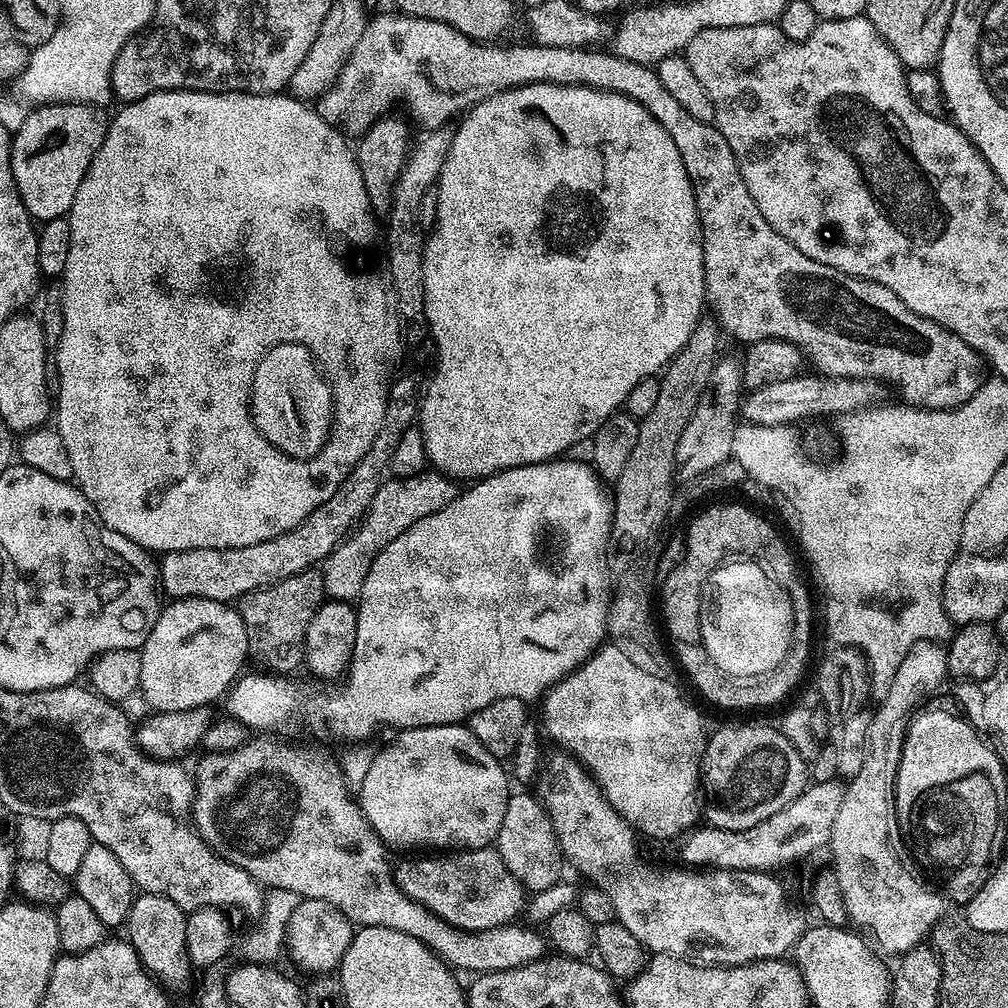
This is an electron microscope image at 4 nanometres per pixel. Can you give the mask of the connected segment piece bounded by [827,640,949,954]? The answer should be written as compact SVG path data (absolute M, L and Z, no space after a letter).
M923 640L914 646L902 658L902 666L898 666L898 674L890 682L888 691L883 693L881 702L872 712L866 762L862 762L862 770L847 781L842 806L838 810L838 818L834 818L834 830L828 839L827 847L832 848L831 867L836 873L836 887L844 899L844 908L848 911L849 919L855 924L861 924L872 931L871 939L878 945L879 951L903 954L921 943L920 940L931 933L938 918L946 911L945 897L935 888L927 888L920 877L921 871L901 851L903 843L899 819L896 817L896 779L898 778L899 762L903 754L904 736L914 713L921 707L920 703L931 692L940 688L943 680L949 679L948 654L943 643L935 640Z

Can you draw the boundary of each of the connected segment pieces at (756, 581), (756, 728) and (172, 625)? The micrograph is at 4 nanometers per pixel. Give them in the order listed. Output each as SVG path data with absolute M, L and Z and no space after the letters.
M743 558L716 568L704 586L700 609L700 643L728 676L772 672L792 645L792 603L788 593L762 565Z
M728 724L707 737L704 745L704 763L702 765L702 816L711 827L722 830L750 830L758 822L766 822L770 814L778 814L809 783L809 765L786 742L779 727L767 728L764 724Z
M186 596L168 603L161 607L160 616L140 649L142 678L139 695L144 695L145 702L156 712L177 712L215 705L215 700L220 695L221 699L245 671L244 660L246 664L249 659L246 626L242 626L239 611L223 600L211 600L209 596Z

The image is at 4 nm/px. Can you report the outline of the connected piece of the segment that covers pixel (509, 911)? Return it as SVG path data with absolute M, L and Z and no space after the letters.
M495 847L456 850L451 854L424 854L421 860L404 860L394 868L396 885L411 898L438 914L447 924L466 932L481 932L511 924L526 904L526 890L506 870Z

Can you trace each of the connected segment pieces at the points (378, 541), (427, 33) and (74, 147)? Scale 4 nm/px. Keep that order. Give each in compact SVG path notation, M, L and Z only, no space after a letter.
M425 470L418 476L388 478L381 483L378 494L374 494L374 502L370 502L368 513L356 525L354 531L322 561L324 573L324 591L333 600L345 602L359 601L362 582L366 582L366 574L370 574L370 566L374 566L374 558L398 534L410 530L414 522L442 510L458 494L457 481L440 475L435 470Z
M395 14L396 16L376 16L373 15L368 21L366 30L362 30L362 38L358 38L358 46L354 46L354 50L346 58L344 65L337 75L332 85L323 92L323 95L315 101L314 107L319 112L320 117L326 121L330 126L334 126L339 132L343 132L345 137L359 138L365 132L370 131L373 124L381 118L387 117L388 112L395 104L401 104L402 107L408 111L408 116L414 123L420 127L420 130L431 130L440 128L449 123L451 116L467 113L469 108L480 104L486 98L490 98L499 92L505 92L511 88L521 88L524 84L575 84L584 88L598 88L603 92L618 92L623 96L628 96L634 102L638 102L647 110L647 112L654 117L662 126L662 130L666 130L666 134L670 134L670 138L674 138L674 146L678 146L678 154L682 154L682 162L686 166L686 174L692 183L694 190L694 198L696 199L696 209L698 210L698 218L700 219L700 233L704 239L704 295L706 297L707 307L712 308L711 315L714 317L721 333L725 337L733 336L736 340L741 340L741 345L747 346L758 342L759 340L785 340L793 344L797 351L800 352L801 357L805 361L808 360L813 364L815 371L820 376L838 377L850 380L862 380L867 382L874 382L874 380L881 380L884 384L889 384L890 387L896 388L896 392L901 396L905 405L913 408L930 408L939 410L941 408L957 408L966 403L970 398L974 398L974 394L985 382L986 372L985 361L980 357L974 349L966 342L962 342L962 338L958 338L958 334L954 334L950 330L946 330L942 326L938 326L938 322L930 322L930 318L922 318L918 314L914 314L914 310L910 310L910 306L906 306L906 302L902 302L902 298L898 298L898 294L894 294L890 290L886 290L886 286L882 286L873 280L863 280L857 276L851 276L845 272L840 272L834 266L826 266L822 262L814 262L814 258L806 258L806 254L802 254L802 250L798 250L798 246L794 246L790 242L786 242L786 238L782 238L782 234L778 234L778 230L774 230L774 226L770 226L770 222L766 222L766 218L762 218L762 210L758 210L758 206L754 206L754 198L750 198L750 190L746 190L746 182L742 178L742 170L738 166L738 162L734 158L734 150L730 150L730 142L726 142L724 135L717 130L715 123L707 124L706 122L698 122L698 118L694 118L685 108L677 102L674 97L666 91L666 86L662 86L662 82L658 78L655 67L639 64L638 62L630 62L626 58L616 55L610 50L605 52L595 52L596 48L592 46L585 46L582 48L563 48L562 46L542 46L535 42L527 42L528 44L508 44L503 48L500 42L481 42L478 40L471 40L466 34L462 34L458 30L454 30L454 26L446 26L446 22L434 22L430 18L414 18L413 16L406 16L403 14Z
M41 104L29 111L22 126L13 135L14 182L33 221L43 222L59 216L67 217L70 206L74 202L74 194L78 194L78 186L82 186L82 178L86 178L86 170L90 170L90 162L94 162L94 154L98 154L104 141L106 120L99 115L103 116L90 104Z

